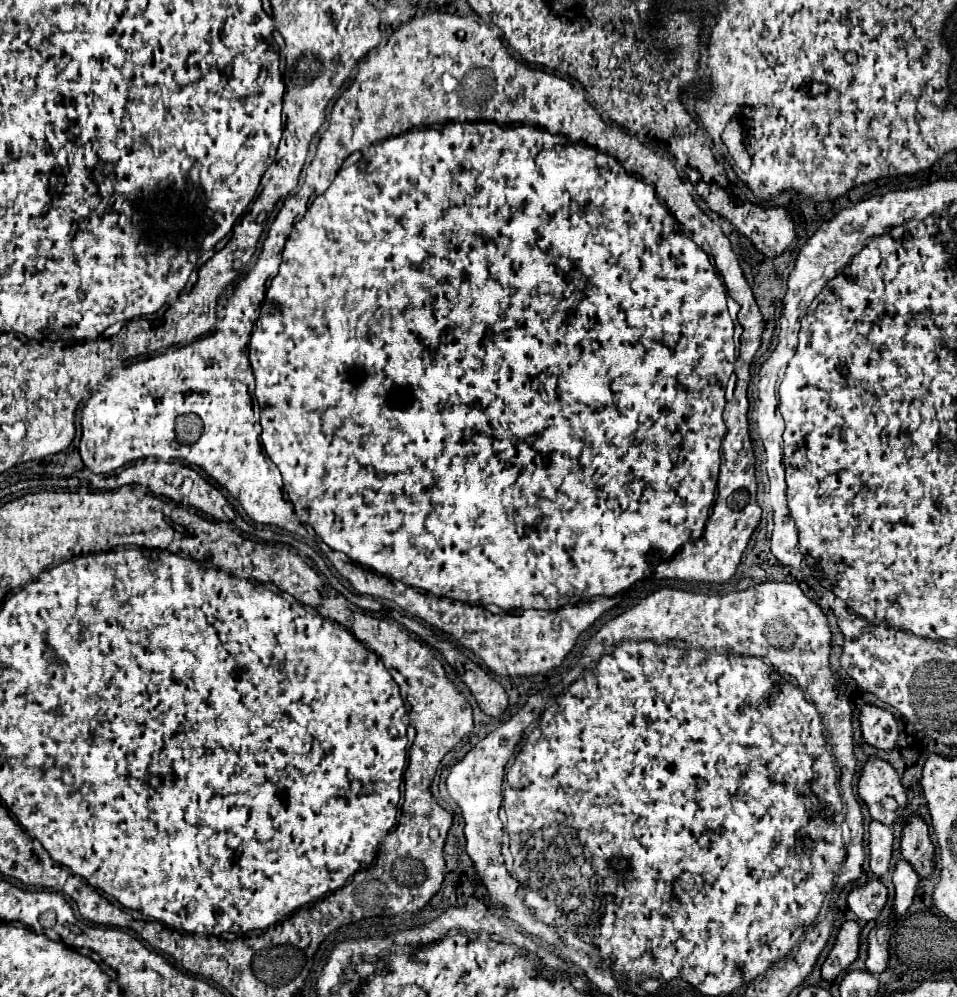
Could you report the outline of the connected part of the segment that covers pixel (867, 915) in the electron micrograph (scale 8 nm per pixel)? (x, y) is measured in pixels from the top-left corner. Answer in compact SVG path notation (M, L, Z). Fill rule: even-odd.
M872 879L866 885L852 889L852 893L848 895L848 907L858 919L872 921L880 915L882 907L886 905L886 897L886 887L878 879Z

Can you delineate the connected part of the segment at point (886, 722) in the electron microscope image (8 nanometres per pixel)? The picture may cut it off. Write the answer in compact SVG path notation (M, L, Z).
M864 705L860 713L860 725L864 741L868 745L882 751L892 751L898 747L898 725L892 713L880 707Z

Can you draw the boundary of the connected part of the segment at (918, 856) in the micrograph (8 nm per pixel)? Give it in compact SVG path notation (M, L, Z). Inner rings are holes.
M912 815L902 829L902 857L912 865L918 877L926 879L934 871L934 845L922 817Z

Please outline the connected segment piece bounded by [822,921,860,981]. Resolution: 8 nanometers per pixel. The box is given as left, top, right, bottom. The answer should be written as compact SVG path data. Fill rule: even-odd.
M856 921L842 923L840 933L836 937L836 945L832 947L822 965L822 979L834 981L844 969L848 969L858 957L858 947L860 947L860 925Z

